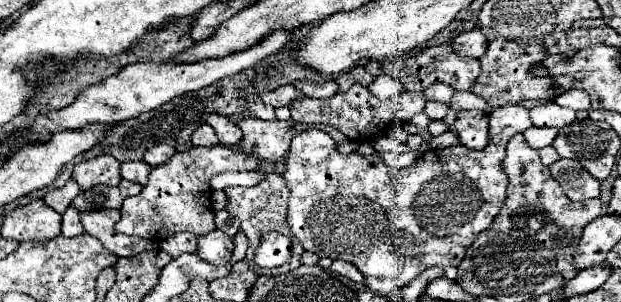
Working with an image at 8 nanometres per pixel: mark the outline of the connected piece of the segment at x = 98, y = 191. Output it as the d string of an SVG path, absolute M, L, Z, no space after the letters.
M120 181L120 185L96 185L92 189L80 191L80 195L72 201L72 207L76 211L100 211L100 209L120 209L124 197L138 195L142 191L140 185L132 181Z

